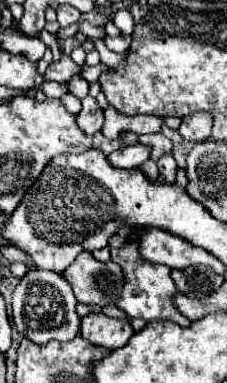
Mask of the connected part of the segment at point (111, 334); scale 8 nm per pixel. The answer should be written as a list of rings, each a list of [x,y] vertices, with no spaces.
[[[88,314],[82,318],[80,336],[108,350],[122,348],[134,334],[128,318],[108,318],[106,314]]]

